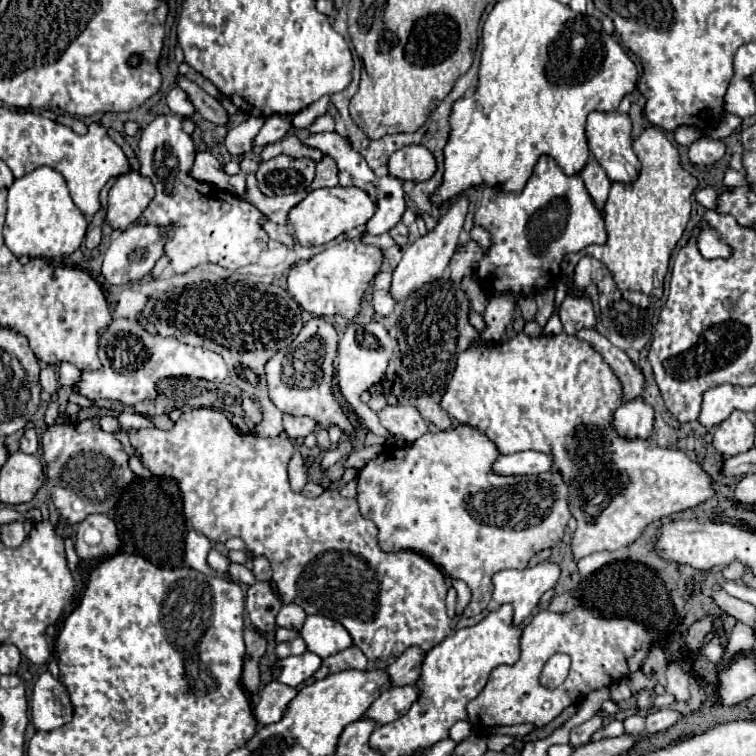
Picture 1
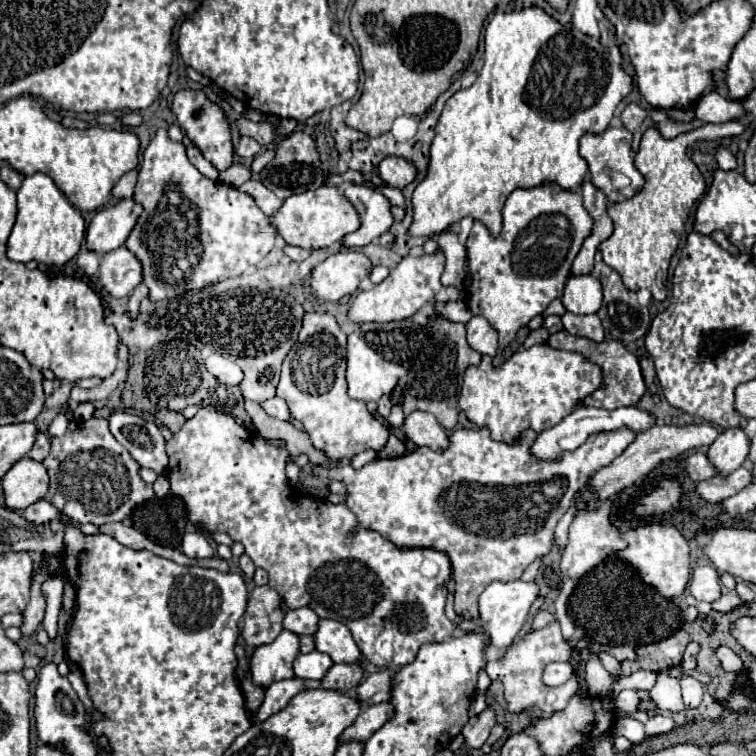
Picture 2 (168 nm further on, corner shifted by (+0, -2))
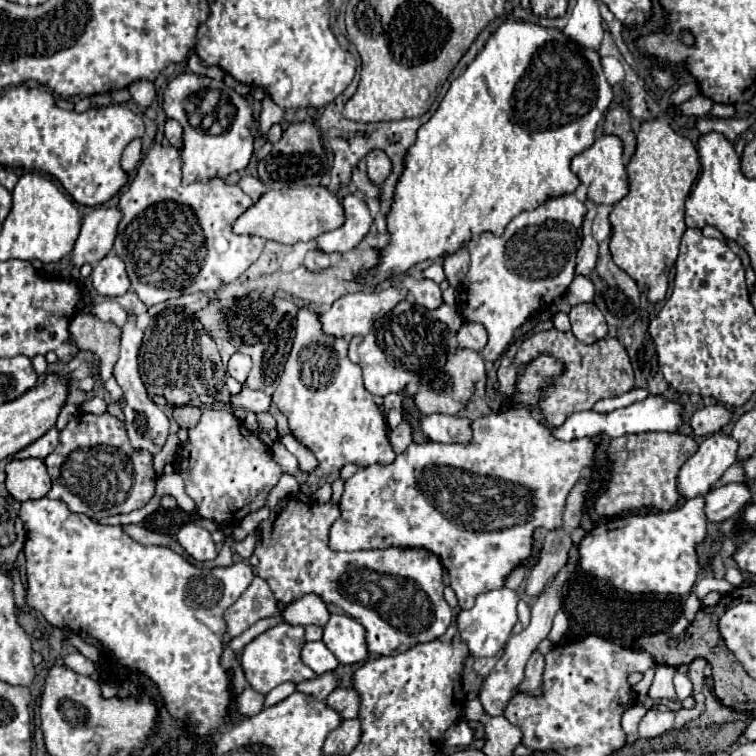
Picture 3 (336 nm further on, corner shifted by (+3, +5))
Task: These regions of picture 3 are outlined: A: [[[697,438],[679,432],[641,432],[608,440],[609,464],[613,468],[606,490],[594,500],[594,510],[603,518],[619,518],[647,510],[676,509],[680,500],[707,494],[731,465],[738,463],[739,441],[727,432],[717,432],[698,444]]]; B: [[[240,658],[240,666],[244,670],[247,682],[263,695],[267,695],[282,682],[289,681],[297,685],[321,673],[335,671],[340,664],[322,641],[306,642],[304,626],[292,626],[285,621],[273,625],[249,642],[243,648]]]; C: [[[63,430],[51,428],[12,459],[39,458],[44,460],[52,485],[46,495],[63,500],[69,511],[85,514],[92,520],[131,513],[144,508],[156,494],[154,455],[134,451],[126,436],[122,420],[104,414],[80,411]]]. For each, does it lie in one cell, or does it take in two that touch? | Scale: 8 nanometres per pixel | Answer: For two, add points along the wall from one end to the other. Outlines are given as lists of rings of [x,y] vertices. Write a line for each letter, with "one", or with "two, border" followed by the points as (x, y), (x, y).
A: two, border (698, 444), (697, 449), (682, 464), (677, 474), (676, 485), (683, 499)
B: two, border (306, 642), (302, 646), (299, 656), (317, 675)
C: two, border (60, 431), (56, 445), (44, 459)

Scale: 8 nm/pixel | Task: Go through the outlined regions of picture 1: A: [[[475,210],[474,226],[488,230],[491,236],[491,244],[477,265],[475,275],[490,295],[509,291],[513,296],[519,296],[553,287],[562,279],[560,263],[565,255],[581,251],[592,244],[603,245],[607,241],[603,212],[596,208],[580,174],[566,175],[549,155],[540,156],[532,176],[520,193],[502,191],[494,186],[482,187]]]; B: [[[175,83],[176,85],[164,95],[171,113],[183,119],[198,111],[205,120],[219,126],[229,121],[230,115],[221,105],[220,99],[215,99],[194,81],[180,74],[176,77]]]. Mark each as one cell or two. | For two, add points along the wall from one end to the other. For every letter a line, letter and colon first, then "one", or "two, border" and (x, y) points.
A: one
B: two, border (175, 86), (179, 86), (186, 93), (195, 110)

